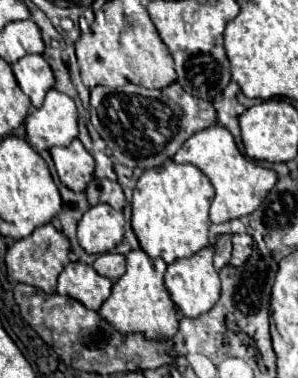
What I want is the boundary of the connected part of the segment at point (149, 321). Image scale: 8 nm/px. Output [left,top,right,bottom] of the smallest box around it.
[99,249,179,339]

